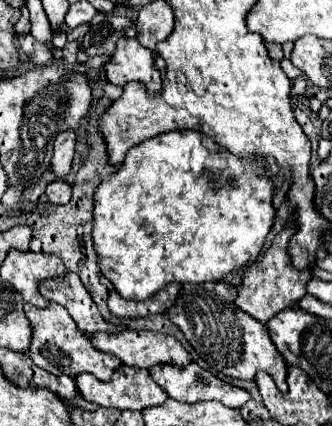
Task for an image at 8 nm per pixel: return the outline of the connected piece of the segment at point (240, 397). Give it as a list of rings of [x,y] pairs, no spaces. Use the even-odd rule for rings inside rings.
[[[190,363],[186,369],[178,369],[174,365],[156,365],[156,367],[150,367],[150,375],[152,379],[176,401],[182,401],[182,403],[198,403],[198,401],[220,401],[222,405],[226,407],[232,407],[232,409],[240,409],[248,399],[250,399],[250,393],[246,389],[240,389],[240,387],[234,387],[218,377],[214,377],[210,371],[202,369],[198,363]]]

